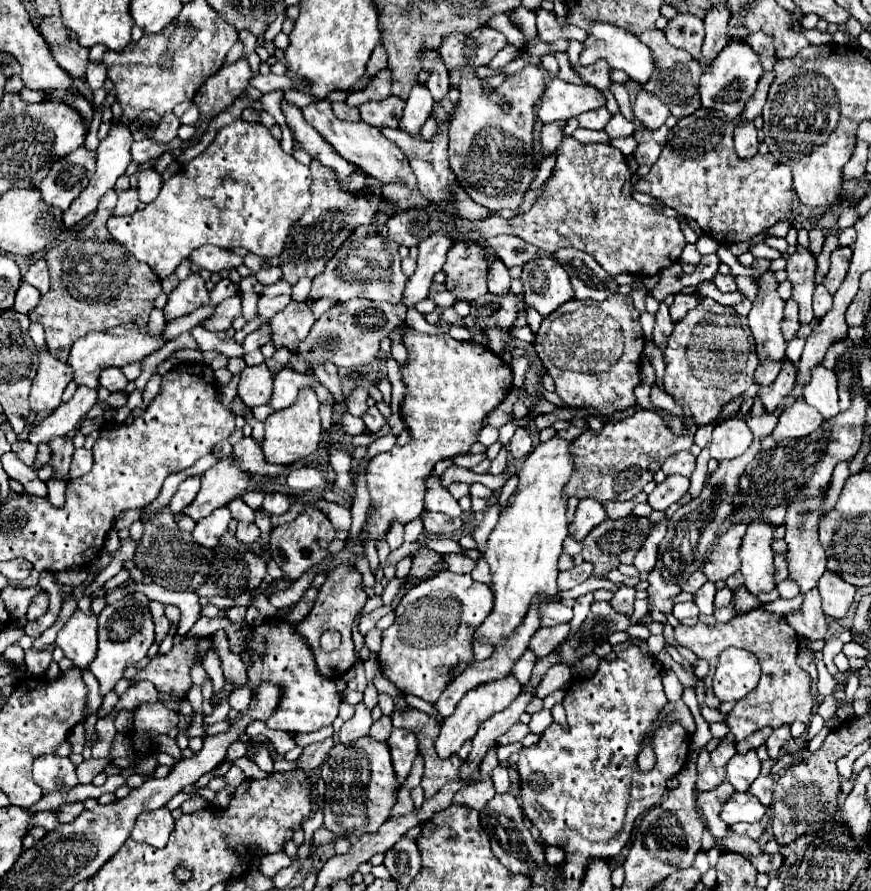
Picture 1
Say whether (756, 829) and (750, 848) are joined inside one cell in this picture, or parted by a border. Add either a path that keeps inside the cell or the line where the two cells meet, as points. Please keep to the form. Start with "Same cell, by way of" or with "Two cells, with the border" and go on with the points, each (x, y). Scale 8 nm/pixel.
Two cells, with the border (729, 831), (732, 831), (734, 834), (737, 835), (747, 836), (753, 838), (754, 840), (760, 841)

